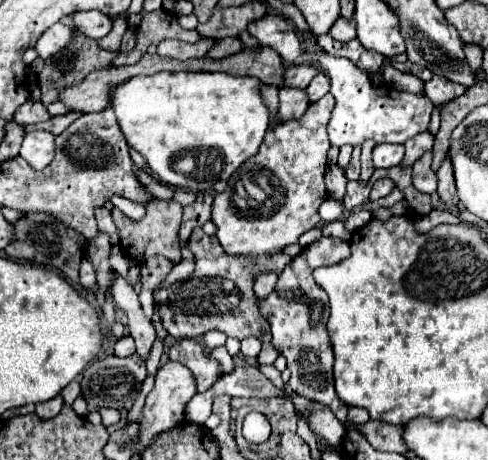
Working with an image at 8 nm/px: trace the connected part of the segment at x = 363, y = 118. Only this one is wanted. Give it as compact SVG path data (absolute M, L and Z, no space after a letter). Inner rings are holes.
M302 33L302 37L306 41L308 51L318 59L320 67L326 71L326 75L332 81L330 93L336 99L336 107L328 123L328 137L330 137L332 147L342 147L346 143L362 145L366 139L372 139L376 143L404 143L410 137L426 131L434 105L424 95L402 93L388 85L374 87L368 73L358 69L350 59L320 55L314 51L312 33Z

